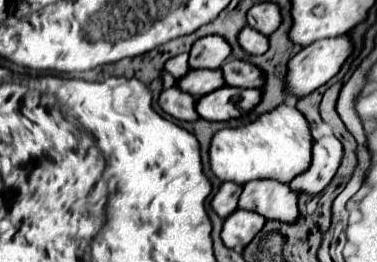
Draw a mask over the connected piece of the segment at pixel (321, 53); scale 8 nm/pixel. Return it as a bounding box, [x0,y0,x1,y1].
[286,35,354,99]

